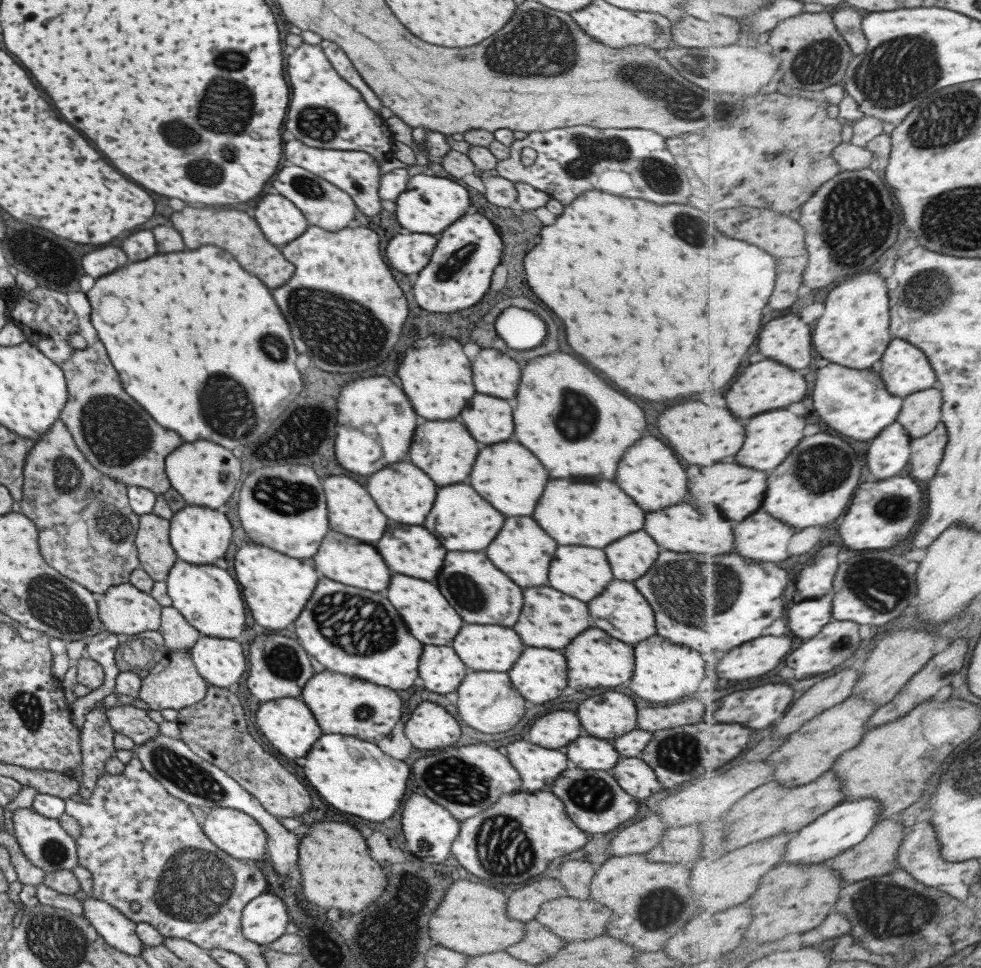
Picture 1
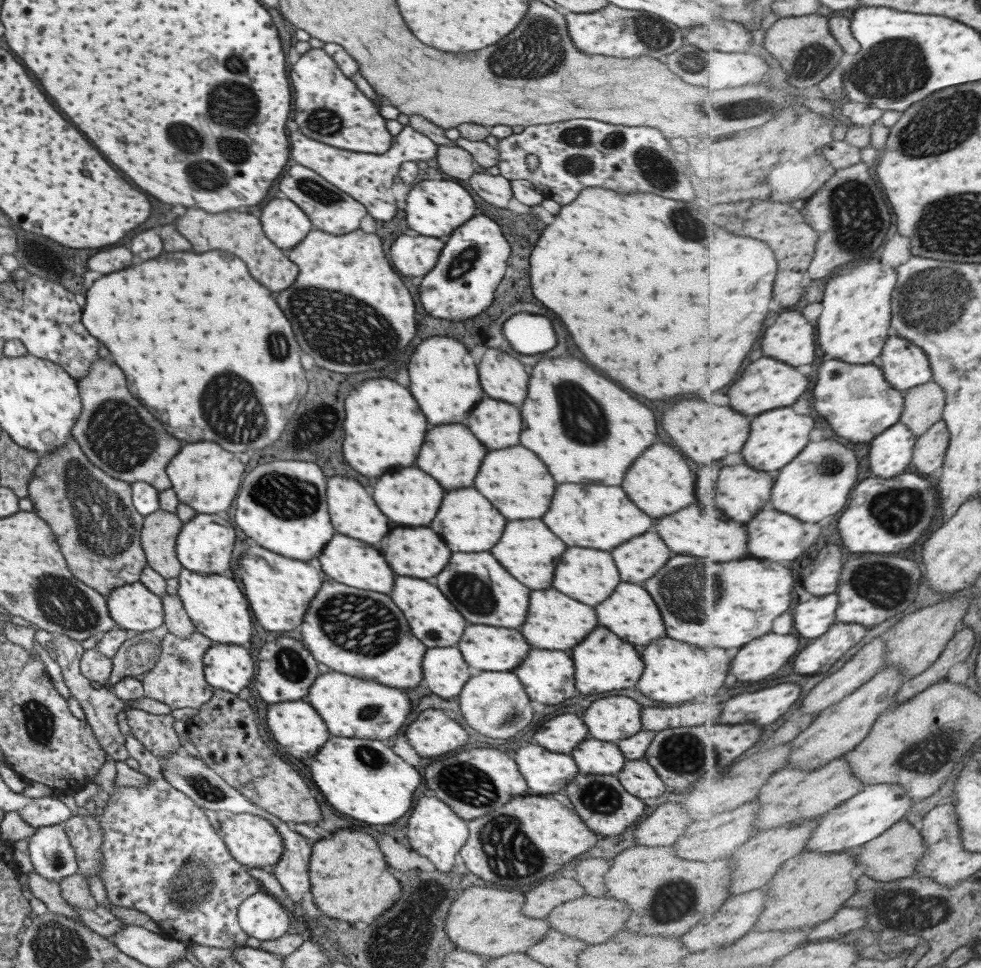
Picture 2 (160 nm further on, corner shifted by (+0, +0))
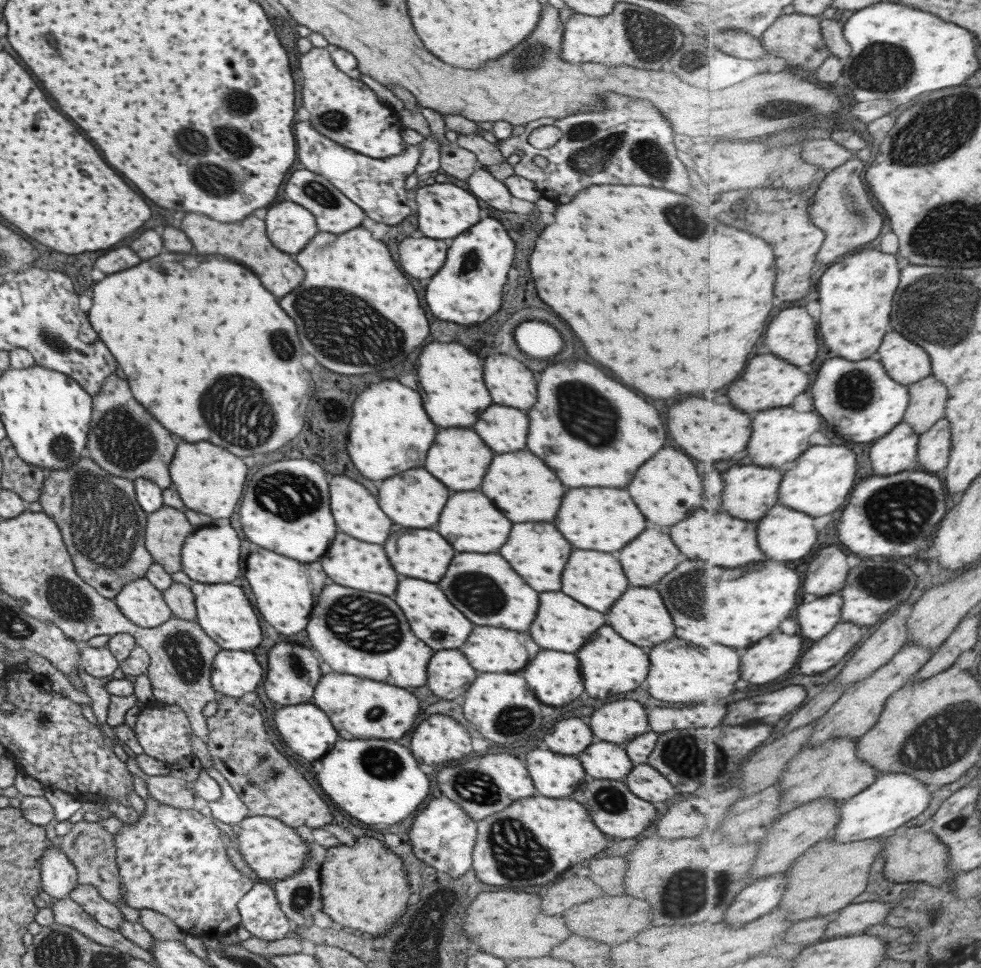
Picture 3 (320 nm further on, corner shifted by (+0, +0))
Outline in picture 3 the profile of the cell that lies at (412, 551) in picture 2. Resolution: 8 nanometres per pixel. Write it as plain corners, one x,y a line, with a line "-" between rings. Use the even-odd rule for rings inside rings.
401,528
399,532
391,532
389,538
385,540
383,544
385,548
385,554
393,566
393,570
397,574
403,574
403,576
409,576
409,578
421,578
421,580
427,580
427,582
439,582
441,574
445,574
451,558
453,558
453,548
433,530
405,530

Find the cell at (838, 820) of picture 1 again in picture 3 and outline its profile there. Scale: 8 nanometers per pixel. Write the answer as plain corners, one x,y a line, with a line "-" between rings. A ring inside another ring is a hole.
909,774
880,775
878,780
869,786
869,789
857,794
845,802
840,809
841,820
831,838
835,842
872,841
877,838
886,838
904,828
909,820
923,814
931,800
933,789
921,780

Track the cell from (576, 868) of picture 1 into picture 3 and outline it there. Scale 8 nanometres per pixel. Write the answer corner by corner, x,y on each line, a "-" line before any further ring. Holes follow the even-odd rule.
615,857
591,859
585,862
591,870
591,880
601,886
605,895
624,894
623,876
625,876
625,864
617,862

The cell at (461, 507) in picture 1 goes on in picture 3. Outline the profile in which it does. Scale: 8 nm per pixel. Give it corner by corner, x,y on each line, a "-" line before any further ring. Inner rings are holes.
471,490
471,492
457,492
449,496
439,522
433,526
457,552
479,552
487,554
493,550
499,550
501,544
505,544
509,534
511,522
485,498
483,494

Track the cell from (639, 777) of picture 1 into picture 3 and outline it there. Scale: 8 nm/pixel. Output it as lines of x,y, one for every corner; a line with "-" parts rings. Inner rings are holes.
647,763
633,766
623,780
625,780
623,783
627,784
626,788
631,794
649,803
665,802
671,796
675,796
676,791
673,786

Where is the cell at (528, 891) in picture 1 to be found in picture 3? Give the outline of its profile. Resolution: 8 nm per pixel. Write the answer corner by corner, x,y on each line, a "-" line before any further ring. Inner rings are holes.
583,876
561,878
559,882
551,884
547,892
541,896
541,912
549,916
561,914
569,906
599,898
603,894
599,886
595,886
591,880

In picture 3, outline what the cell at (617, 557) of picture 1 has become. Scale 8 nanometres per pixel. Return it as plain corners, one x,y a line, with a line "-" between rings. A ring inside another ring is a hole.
651,528
625,544
617,558
631,586
657,584
681,562
679,550
673,546
671,538

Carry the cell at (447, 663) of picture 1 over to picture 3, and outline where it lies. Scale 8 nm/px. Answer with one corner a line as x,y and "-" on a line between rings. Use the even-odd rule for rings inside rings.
439,650
427,664
427,688
443,700
455,700
473,682
475,670
457,650

